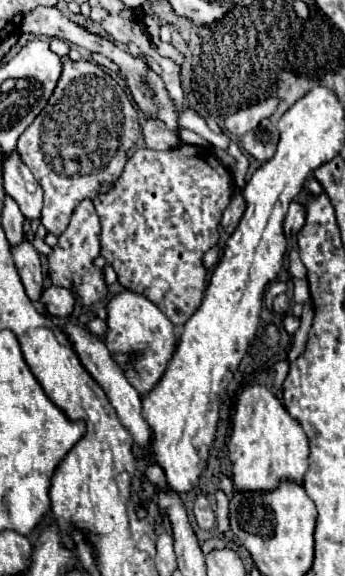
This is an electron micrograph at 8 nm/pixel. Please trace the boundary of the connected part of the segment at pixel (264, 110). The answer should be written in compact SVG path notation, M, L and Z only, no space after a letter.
M271 97L271 99L263 101L263 103L257 103L253 107L241 109L241 111L237 111L231 117L225 119L225 131L231 133L231 135L235 135L235 137L241 137L247 131L255 129L261 119L271 117L273 111L275 111L275 107L277 107L277 99Z

